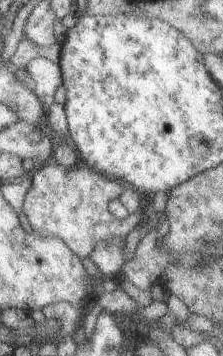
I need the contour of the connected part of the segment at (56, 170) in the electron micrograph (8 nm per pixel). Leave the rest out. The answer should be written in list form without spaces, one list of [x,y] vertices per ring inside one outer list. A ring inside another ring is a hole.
[[[80,163],[74,169],[61,167],[60,165],[44,165],[39,171],[34,173],[32,177],[32,186],[26,193],[23,212],[28,218],[28,223],[32,226],[32,230],[40,236],[53,236],[59,238],[77,257],[84,259],[94,251],[98,243],[102,241],[123,241],[126,235],[132,229],[139,227],[138,221],[136,225],[122,225],[122,219],[114,217],[109,210],[109,203],[120,197],[124,193],[124,183],[119,179],[96,173],[90,167]]]

